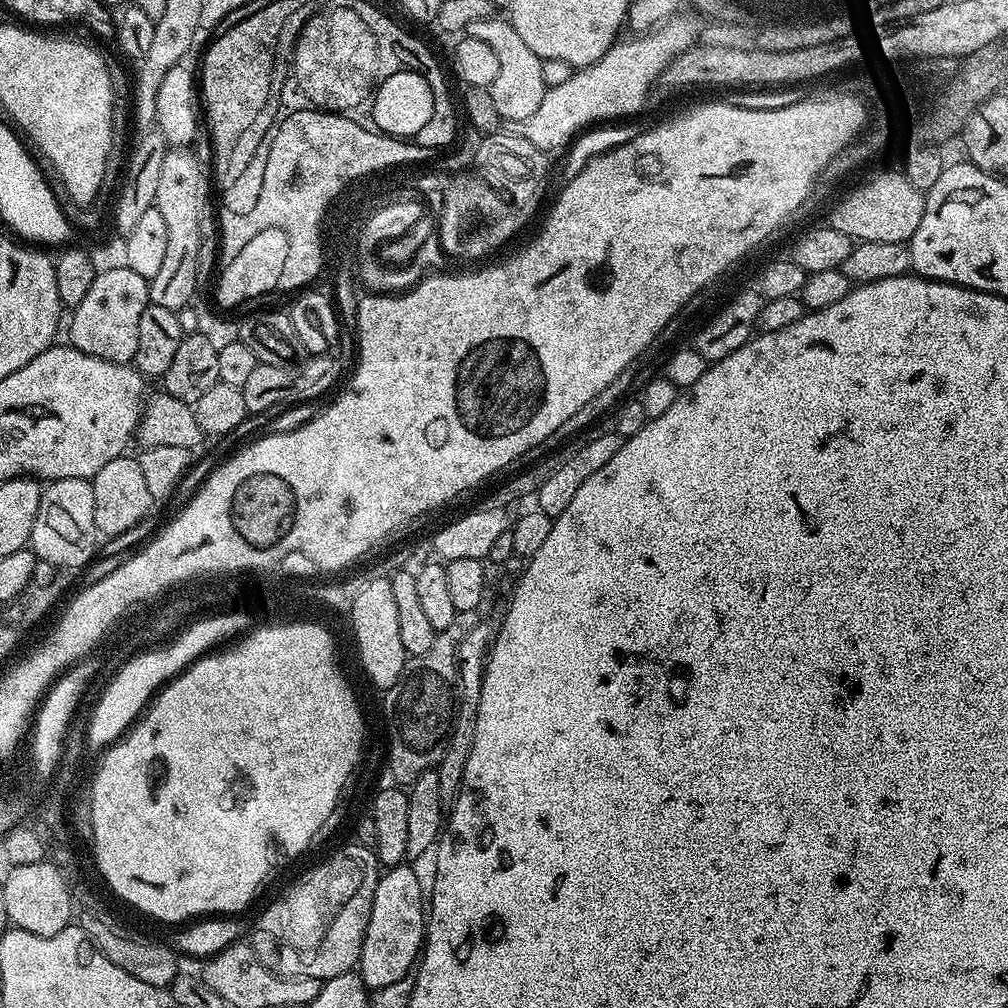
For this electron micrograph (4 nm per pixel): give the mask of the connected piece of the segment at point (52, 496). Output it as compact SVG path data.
M53 480L40 493L38 518L34 518L34 530L30 547L37 561L53 564L56 568L80 568L92 564L96 552L98 533L94 526L94 490L91 480Z

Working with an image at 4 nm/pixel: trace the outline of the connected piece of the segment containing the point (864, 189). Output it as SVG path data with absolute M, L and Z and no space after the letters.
M903 171L880 172L873 180L858 185L849 196L837 202L830 226L860 242L873 240L908 244L922 222L925 199L925 193L915 188Z

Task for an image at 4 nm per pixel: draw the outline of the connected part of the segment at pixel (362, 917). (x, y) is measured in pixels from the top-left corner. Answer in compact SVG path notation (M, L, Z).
M356 842L356 856L364 860L364 880L361 884L361 892L349 901L349 907L344 908L336 923L332 924L331 932L321 945L320 953L316 957L296 957L283 953L277 961L277 971L281 976L305 976L306 978L318 978L321 982L334 978L338 974L346 974L353 971L359 965L360 951L362 950L362 938L366 934L366 926L370 922L370 906L374 906L374 890L378 879L378 861L373 849L365 848L363 844Z

